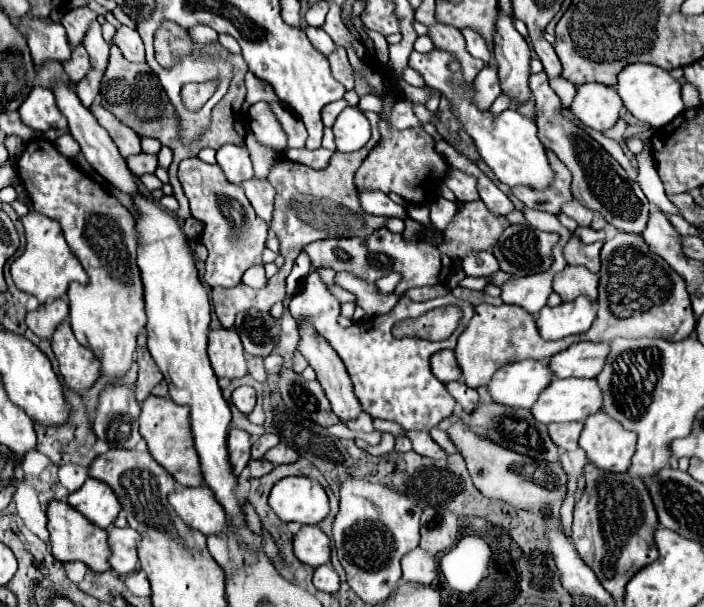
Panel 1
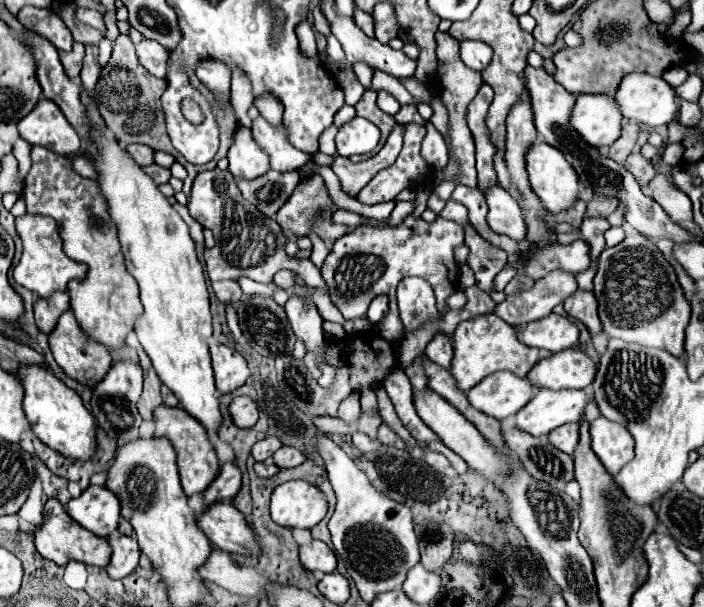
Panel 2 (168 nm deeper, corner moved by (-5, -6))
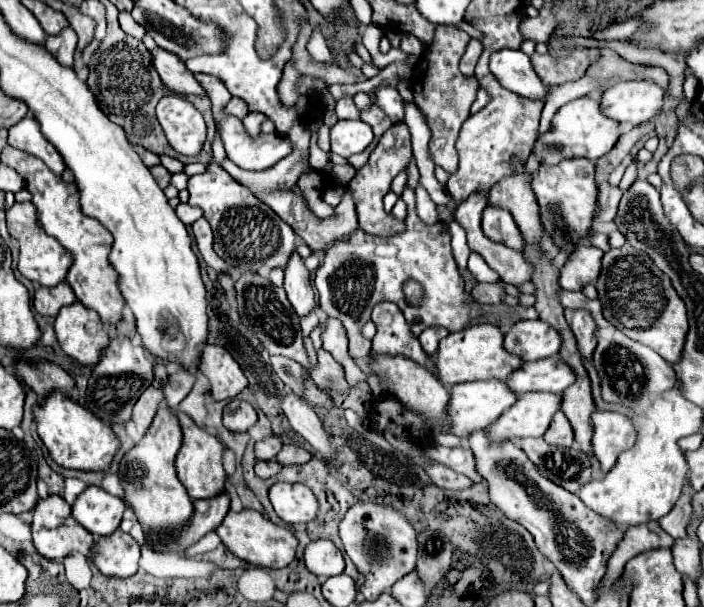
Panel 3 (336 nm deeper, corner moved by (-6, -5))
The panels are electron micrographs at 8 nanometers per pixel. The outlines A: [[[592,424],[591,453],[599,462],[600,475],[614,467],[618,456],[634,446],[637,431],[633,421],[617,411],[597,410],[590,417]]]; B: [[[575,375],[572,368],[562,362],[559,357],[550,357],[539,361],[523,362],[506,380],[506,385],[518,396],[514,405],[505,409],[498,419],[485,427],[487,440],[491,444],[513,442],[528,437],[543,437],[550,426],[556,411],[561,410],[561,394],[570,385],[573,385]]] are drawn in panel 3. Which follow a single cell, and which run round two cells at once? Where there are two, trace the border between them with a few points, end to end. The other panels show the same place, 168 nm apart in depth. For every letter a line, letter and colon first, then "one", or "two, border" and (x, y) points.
A: one
B: two, border (560, 394), (547, 391), (529, 391), (518, 396)

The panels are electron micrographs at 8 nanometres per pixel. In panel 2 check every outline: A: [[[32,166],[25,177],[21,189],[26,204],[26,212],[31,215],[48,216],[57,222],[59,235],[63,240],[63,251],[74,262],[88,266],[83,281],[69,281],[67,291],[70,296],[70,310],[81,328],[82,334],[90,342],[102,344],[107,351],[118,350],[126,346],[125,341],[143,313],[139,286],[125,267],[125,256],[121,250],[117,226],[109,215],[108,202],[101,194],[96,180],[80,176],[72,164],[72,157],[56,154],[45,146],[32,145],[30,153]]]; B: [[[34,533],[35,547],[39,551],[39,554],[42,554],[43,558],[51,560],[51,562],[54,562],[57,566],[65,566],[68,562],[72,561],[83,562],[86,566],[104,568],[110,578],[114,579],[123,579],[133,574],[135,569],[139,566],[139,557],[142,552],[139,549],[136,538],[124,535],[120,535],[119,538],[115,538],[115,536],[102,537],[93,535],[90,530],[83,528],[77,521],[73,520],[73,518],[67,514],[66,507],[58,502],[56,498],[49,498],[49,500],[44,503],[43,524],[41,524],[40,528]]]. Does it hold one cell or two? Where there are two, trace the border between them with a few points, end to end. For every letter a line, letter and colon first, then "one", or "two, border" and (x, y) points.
A: one
B: two, border (108, 537), (107, 540), (111, 553), (104, 569)

